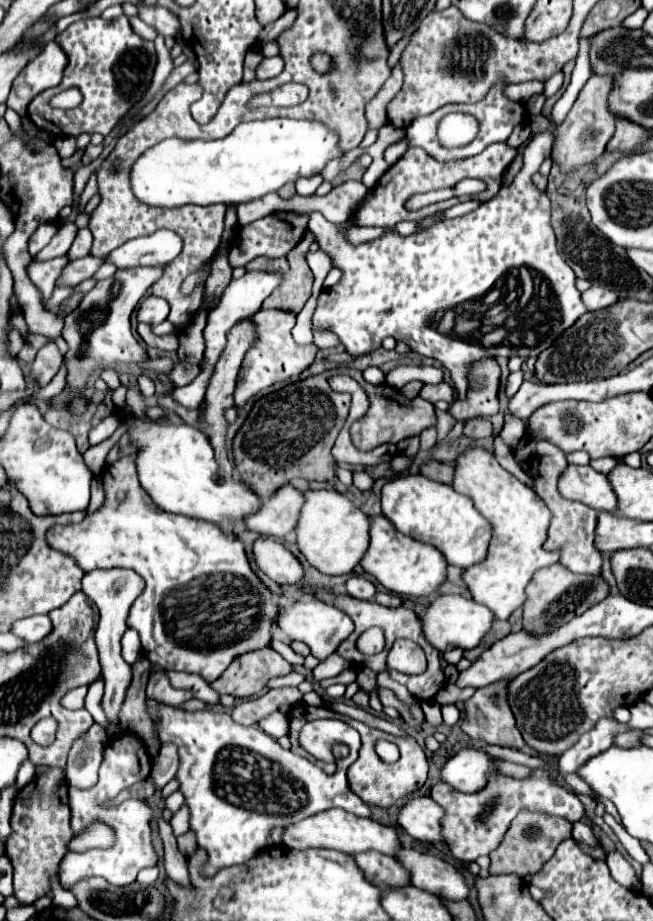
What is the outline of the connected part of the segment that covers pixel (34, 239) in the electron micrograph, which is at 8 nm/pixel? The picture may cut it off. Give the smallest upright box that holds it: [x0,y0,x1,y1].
[28,224,58,256]

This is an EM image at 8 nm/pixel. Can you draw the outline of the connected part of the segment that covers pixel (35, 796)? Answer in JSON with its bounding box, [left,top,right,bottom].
[6,768,72,904]

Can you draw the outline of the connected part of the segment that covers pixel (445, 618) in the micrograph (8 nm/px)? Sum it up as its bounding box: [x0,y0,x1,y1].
[422,594,494,652]

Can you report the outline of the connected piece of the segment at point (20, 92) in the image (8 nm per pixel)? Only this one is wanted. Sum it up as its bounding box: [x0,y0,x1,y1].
[6,40,66,116]

